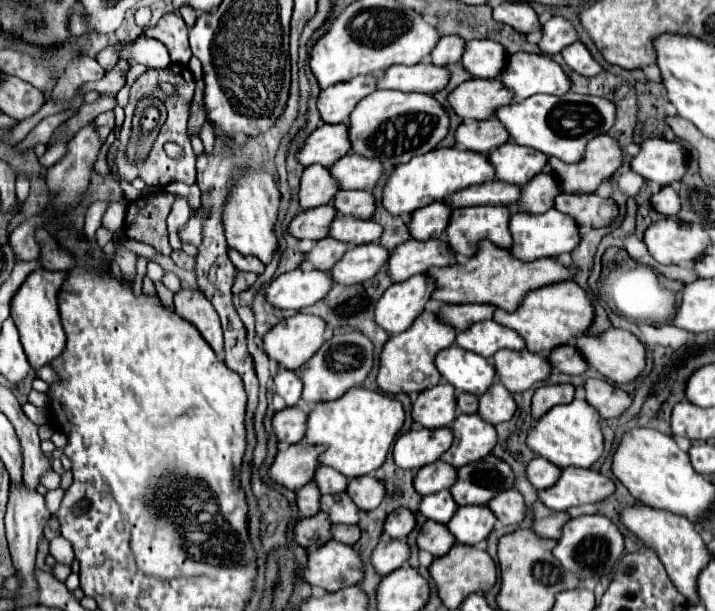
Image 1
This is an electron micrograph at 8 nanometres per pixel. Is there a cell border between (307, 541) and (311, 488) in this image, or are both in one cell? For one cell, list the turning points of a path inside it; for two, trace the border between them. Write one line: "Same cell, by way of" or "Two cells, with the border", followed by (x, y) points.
Two cells, with the border (301, 518), (313, 517), (313, 515), (317, 515), (317, 513), (320, 513), (321, 511)

